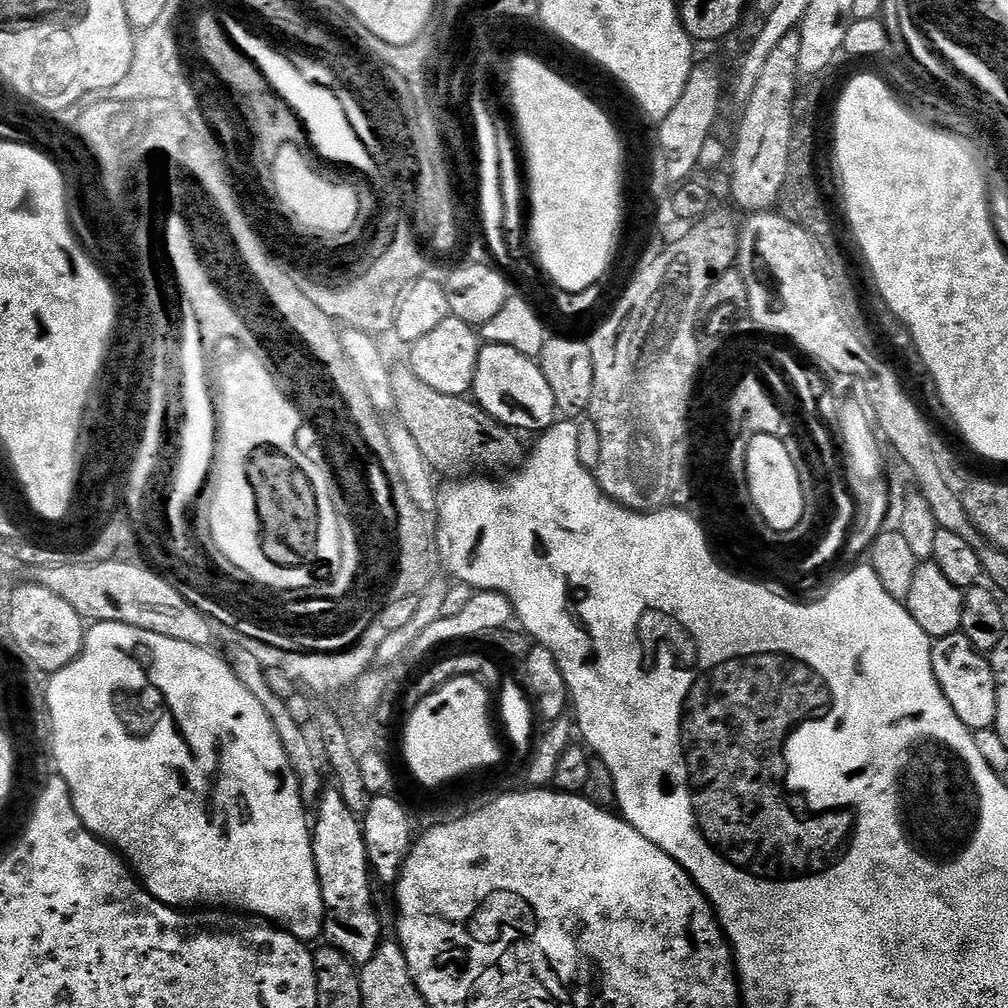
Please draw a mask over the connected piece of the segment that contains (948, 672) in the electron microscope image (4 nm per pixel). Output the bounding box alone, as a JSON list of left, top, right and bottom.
[932,631,996,730]

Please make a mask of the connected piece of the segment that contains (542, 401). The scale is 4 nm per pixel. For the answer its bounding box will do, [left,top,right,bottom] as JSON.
[471,344,558,434]

